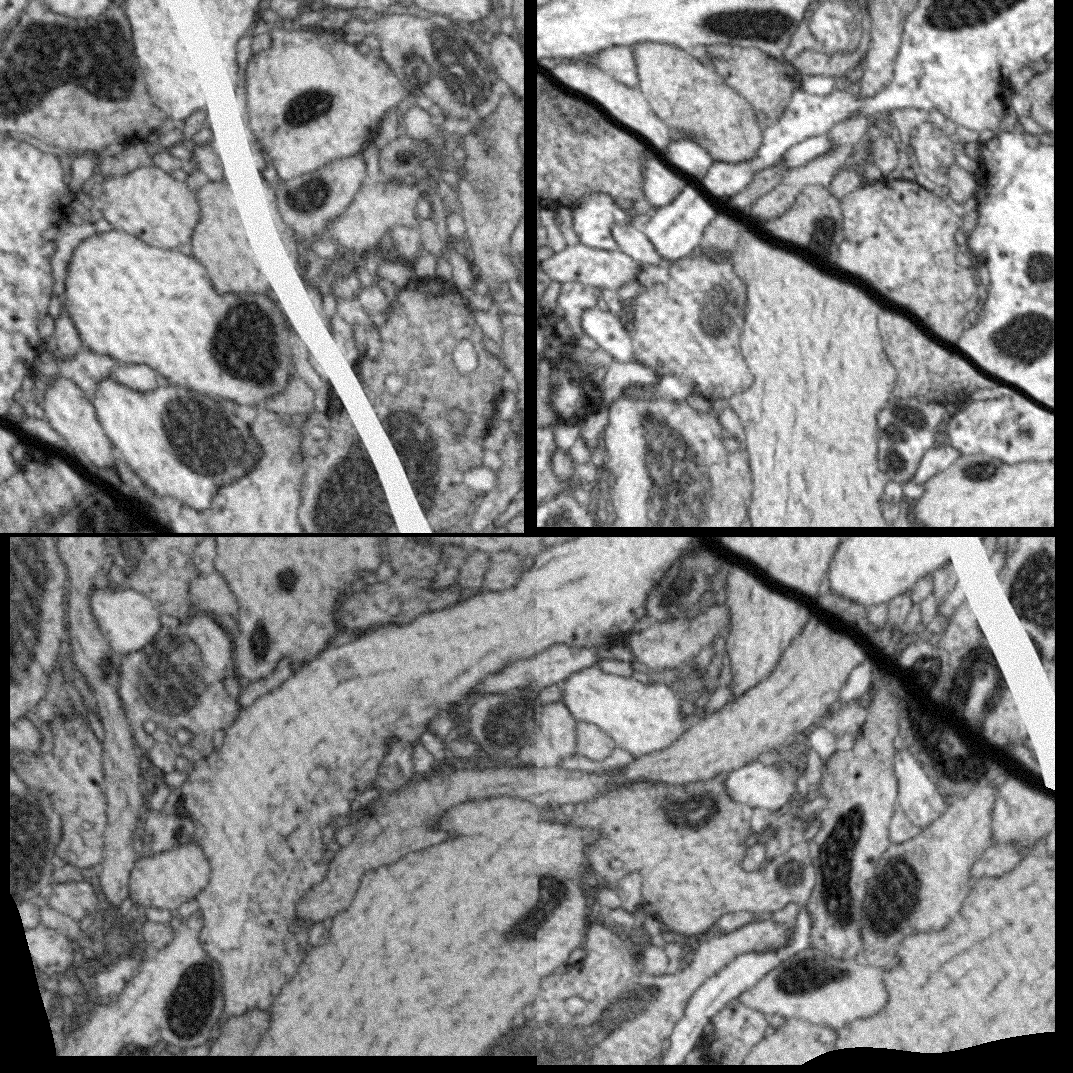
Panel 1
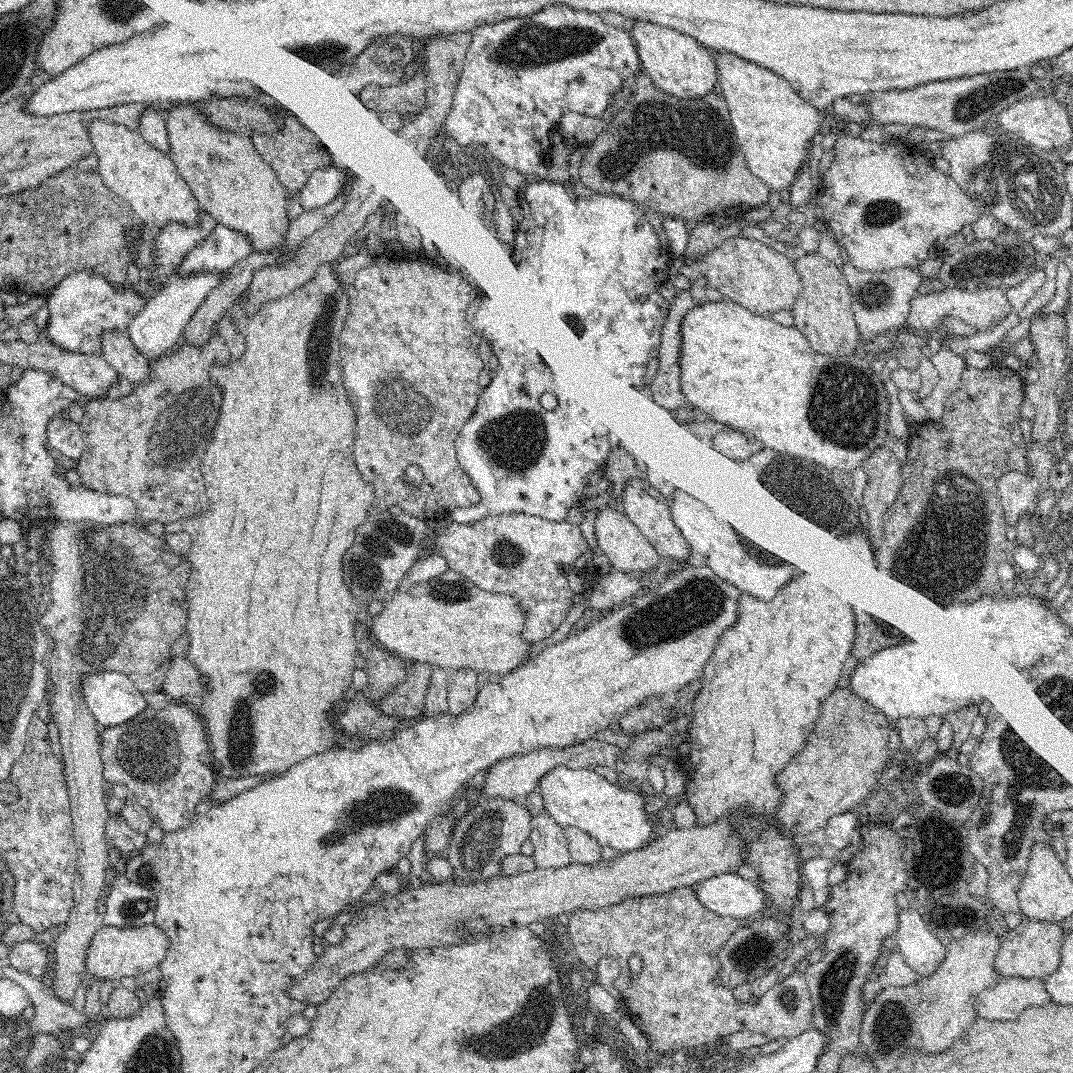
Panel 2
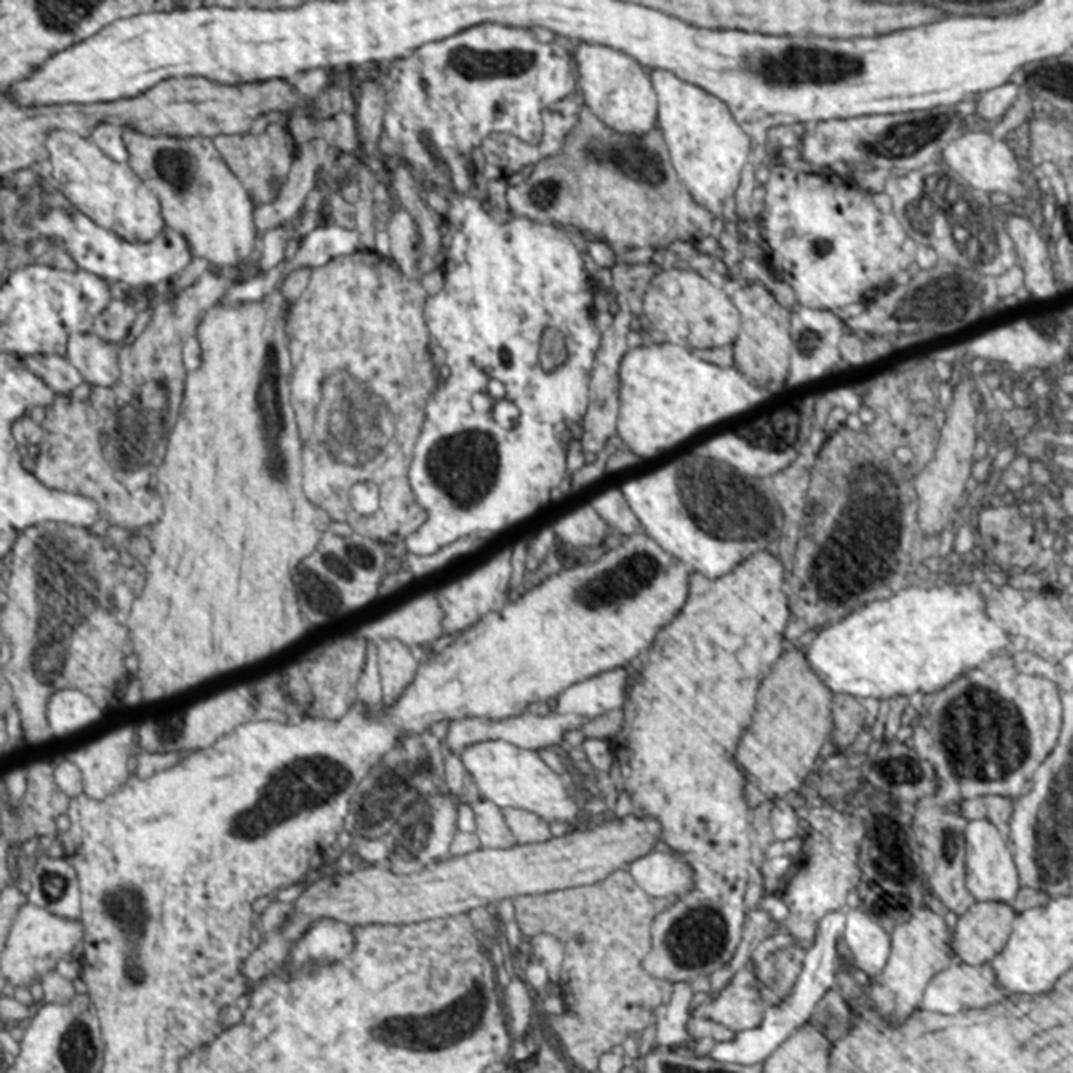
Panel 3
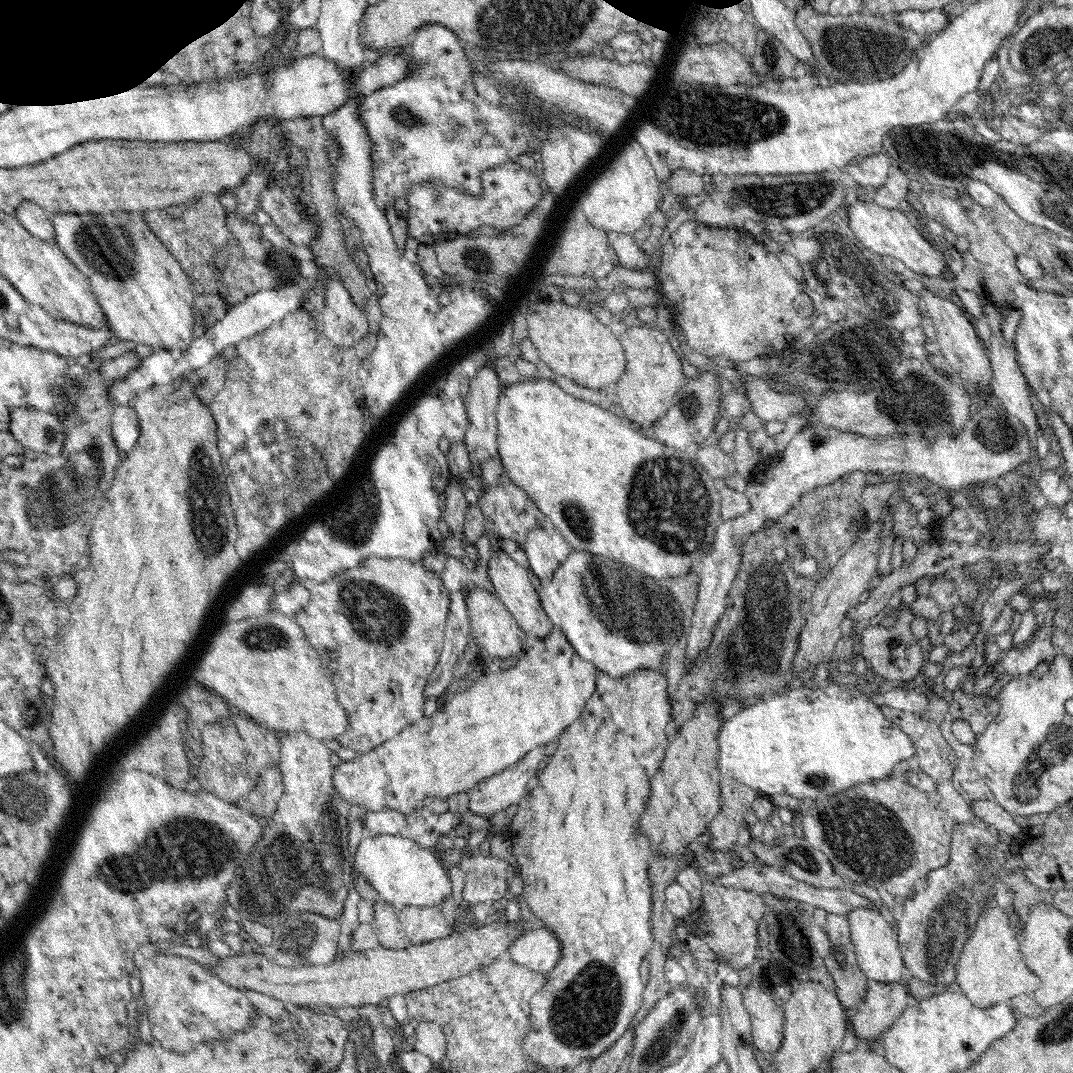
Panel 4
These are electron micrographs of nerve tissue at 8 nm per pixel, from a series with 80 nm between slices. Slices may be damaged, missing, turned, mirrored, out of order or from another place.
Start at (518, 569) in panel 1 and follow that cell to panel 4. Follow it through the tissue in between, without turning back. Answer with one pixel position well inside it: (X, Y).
(305, 865)

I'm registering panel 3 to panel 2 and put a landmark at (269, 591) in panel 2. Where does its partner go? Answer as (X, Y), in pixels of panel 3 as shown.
(230, 608)

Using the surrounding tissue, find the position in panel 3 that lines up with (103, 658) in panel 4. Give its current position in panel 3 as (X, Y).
(176, 621)

